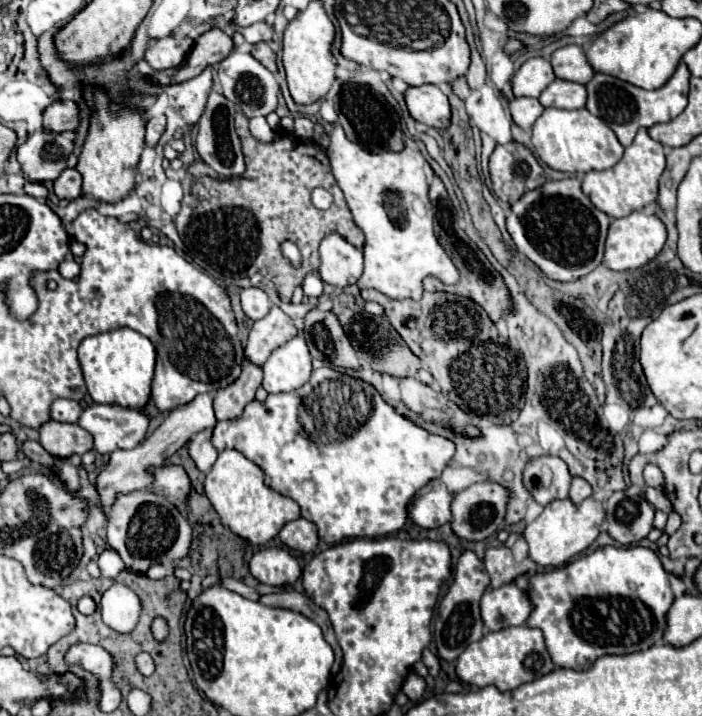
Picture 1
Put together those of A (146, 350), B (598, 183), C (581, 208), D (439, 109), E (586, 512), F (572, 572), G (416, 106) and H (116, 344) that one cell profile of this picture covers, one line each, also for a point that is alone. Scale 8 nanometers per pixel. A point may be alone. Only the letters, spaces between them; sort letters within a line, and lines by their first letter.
A H
B
C
D G
E
F

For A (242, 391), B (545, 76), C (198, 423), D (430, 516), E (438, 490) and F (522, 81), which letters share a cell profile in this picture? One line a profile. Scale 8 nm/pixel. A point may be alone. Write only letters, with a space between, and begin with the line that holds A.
A
B F
C
D E

